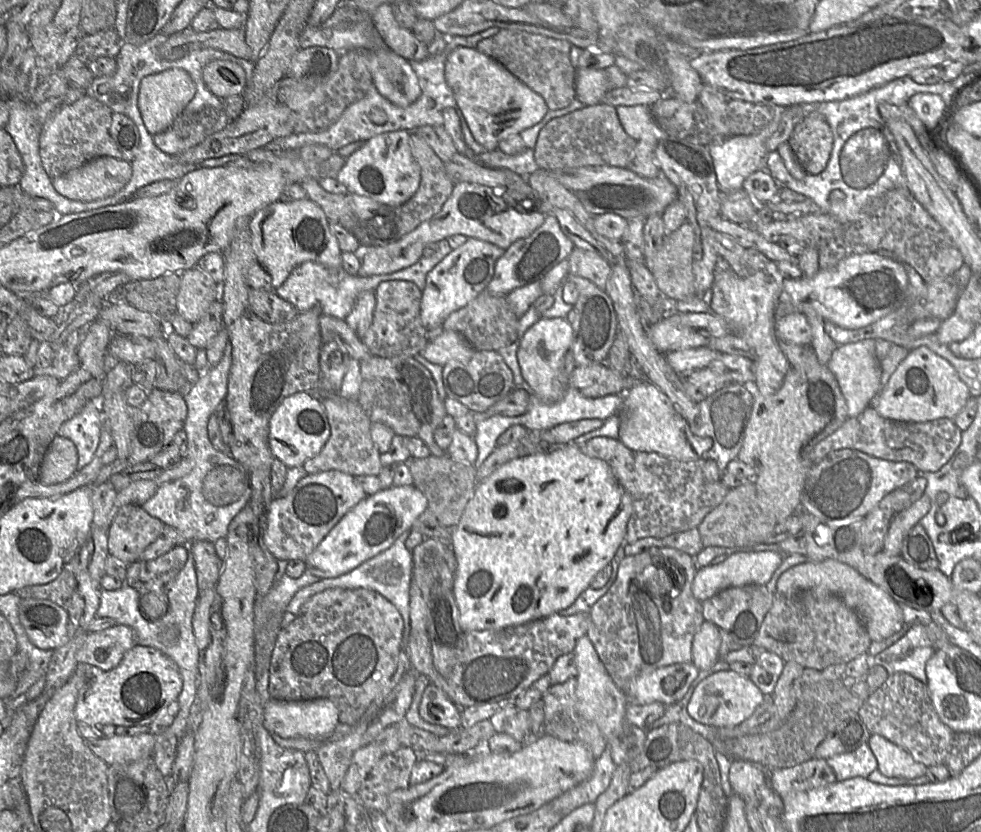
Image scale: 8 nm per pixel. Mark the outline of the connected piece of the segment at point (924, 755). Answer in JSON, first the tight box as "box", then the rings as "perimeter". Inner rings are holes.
{"box":[857,672,953,767],"perimeter":[[[905,672],[888,676],[863,702],[857,715],[871,734],[880,735],[908,751],[926,767],[945,764],[953,731],[941,722],[924,683]]]}

